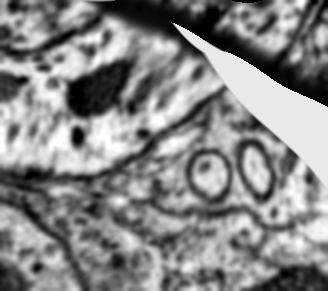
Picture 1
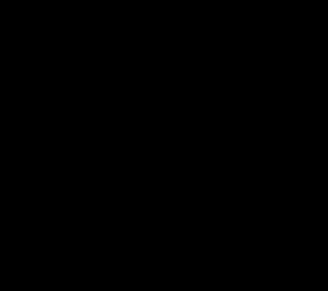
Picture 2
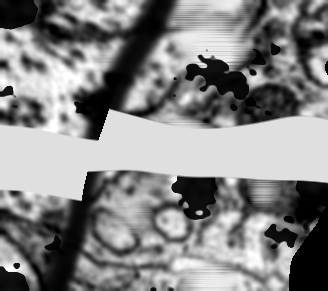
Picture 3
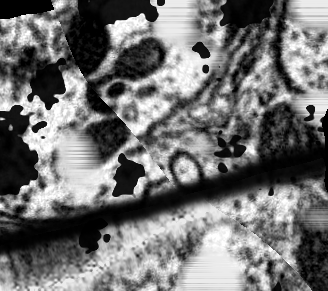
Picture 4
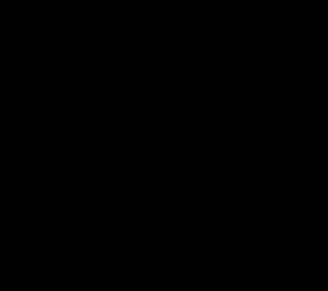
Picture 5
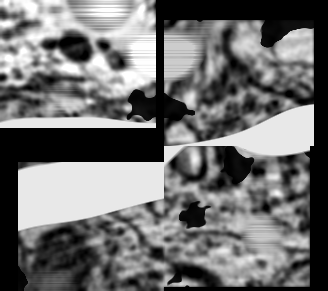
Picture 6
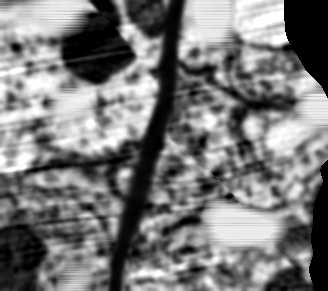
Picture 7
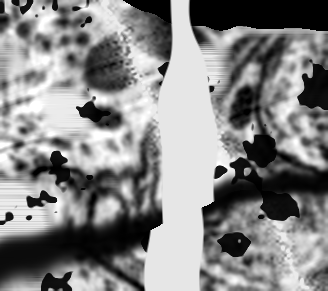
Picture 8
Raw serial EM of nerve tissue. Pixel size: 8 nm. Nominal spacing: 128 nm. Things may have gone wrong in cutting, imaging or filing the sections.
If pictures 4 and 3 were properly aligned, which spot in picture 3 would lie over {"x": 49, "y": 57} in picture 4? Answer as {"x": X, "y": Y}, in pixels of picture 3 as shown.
{"x": 48, "y": 4}

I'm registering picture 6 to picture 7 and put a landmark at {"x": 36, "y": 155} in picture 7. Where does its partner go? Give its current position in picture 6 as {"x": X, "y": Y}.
{"x": 26, "y": 65}

